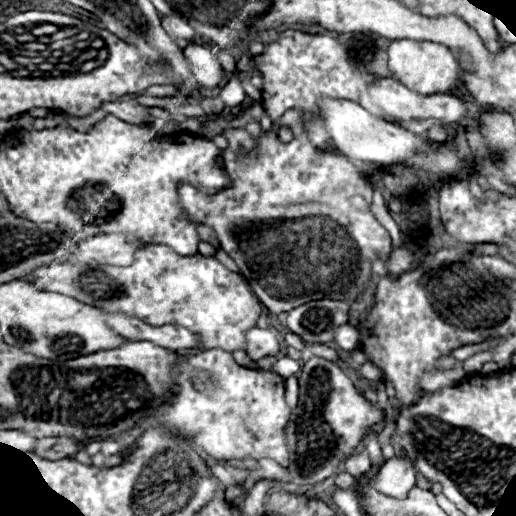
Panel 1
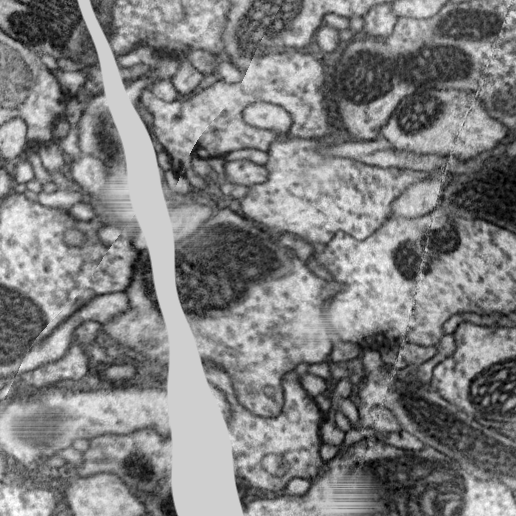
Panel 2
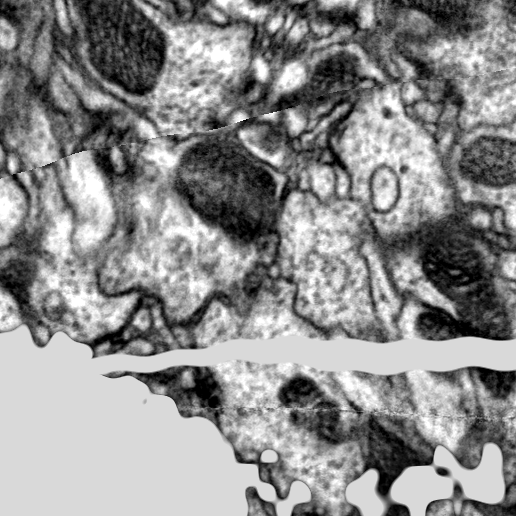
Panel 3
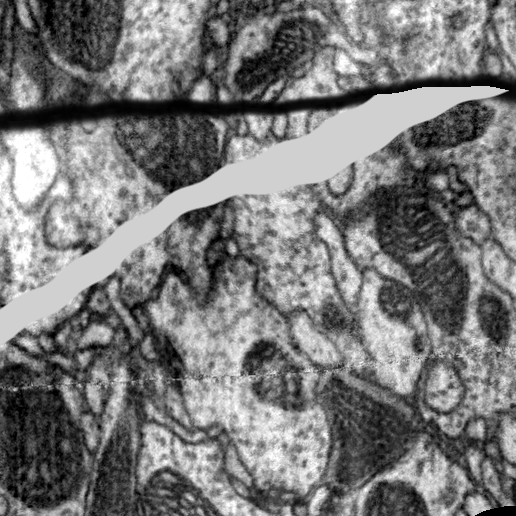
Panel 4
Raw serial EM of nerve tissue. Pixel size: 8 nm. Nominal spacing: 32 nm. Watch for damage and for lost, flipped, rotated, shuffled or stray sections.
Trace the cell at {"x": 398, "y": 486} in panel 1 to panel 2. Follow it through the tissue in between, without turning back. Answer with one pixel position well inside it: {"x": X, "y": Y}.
{"x": 10, "y": 137}

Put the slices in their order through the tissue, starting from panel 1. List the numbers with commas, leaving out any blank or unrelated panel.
1, 4, 3, 2

